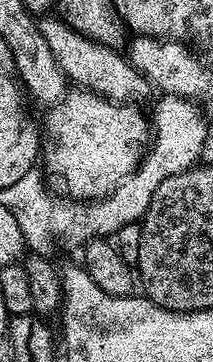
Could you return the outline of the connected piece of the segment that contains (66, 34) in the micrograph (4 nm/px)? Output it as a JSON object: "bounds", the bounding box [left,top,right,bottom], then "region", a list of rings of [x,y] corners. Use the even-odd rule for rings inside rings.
{"bounds":[37,17,152,101],"region":[[[55,17],[55,19],[39,18],[37,25],[40,37],[44,37],[45,44],[52,51],[52,57],[56,57],[56,65],[73,86],[75,83],[76,86],[83,87],[86,91],[95,91],[98,94],[95,96],[106,101],[138,101],[134,99],[142,99],[146,94],[151,94],[152,88],[149,81],[134,68],[133,63],[125,54],[117,55],[119,52],[115,48],[105,47],[103,43],[97,43],[88,37],[84,37],[79,31],[72,29],[61,17]]]}

